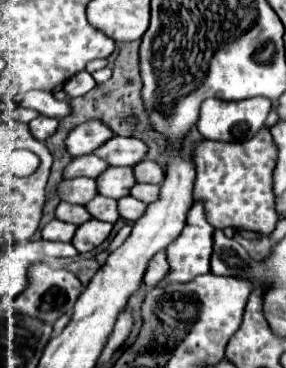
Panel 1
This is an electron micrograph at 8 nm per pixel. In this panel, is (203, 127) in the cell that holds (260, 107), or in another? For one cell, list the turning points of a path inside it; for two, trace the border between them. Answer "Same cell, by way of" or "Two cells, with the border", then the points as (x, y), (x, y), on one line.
Same cell, by way of (240, 110), (211, 127)

